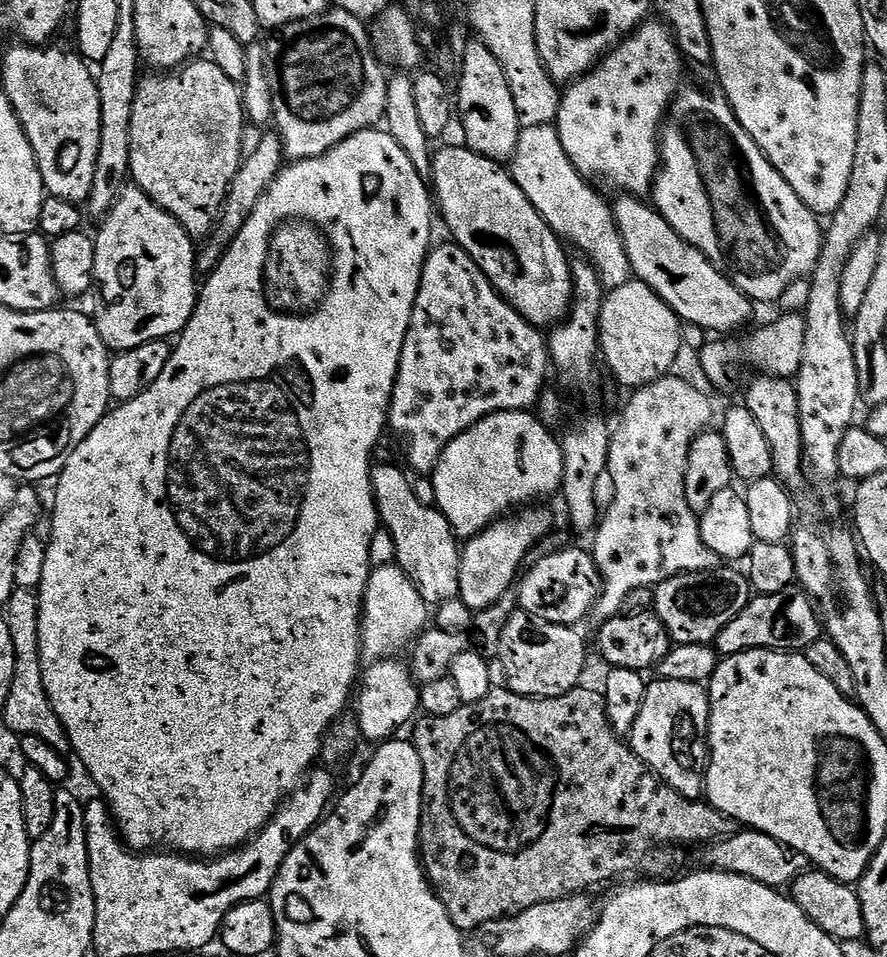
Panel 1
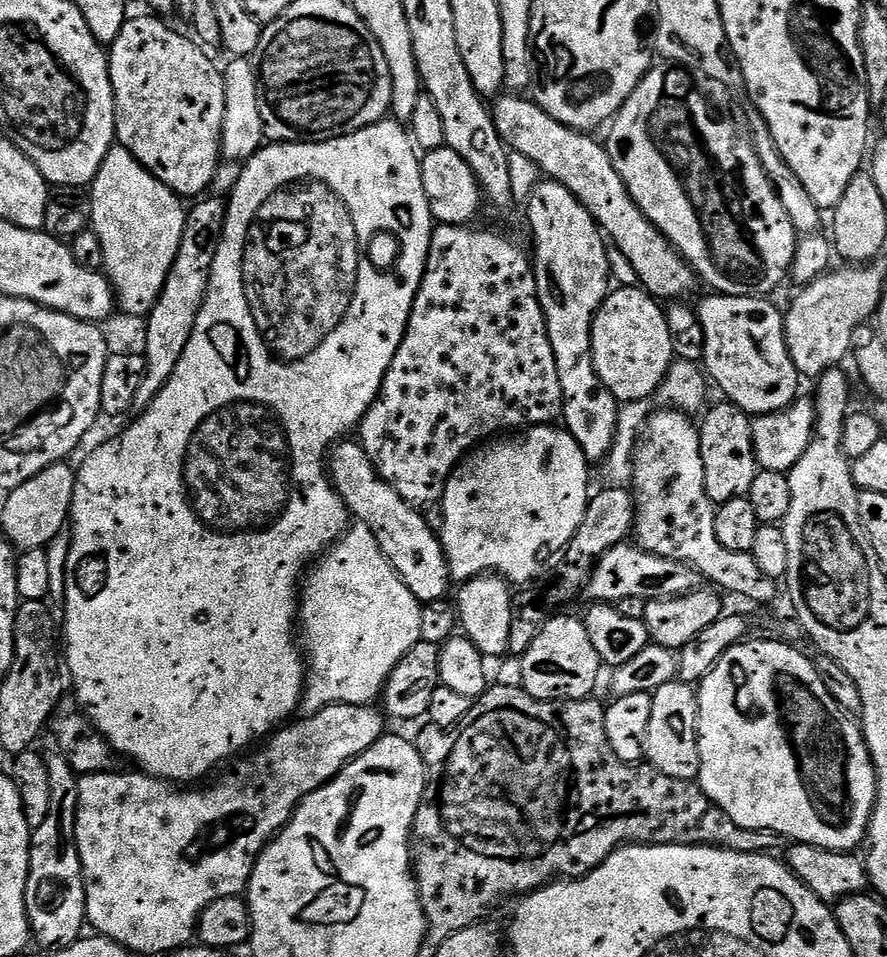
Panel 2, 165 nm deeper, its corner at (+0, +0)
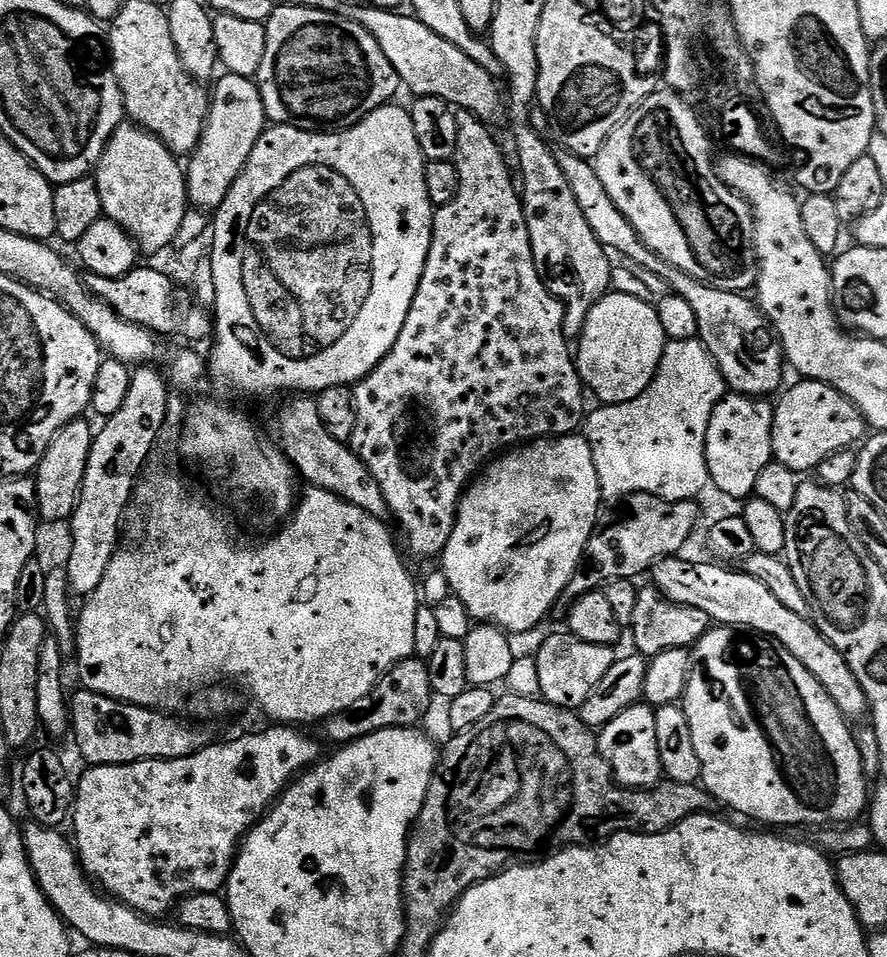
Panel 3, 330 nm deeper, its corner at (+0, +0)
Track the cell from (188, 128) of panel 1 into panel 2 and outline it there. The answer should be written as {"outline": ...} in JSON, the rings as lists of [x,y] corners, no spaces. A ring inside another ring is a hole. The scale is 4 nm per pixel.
{"outline":[[[147,14],[148,16],[133,15],[122,26],[122,34],[110,45],[108,52],[108,69],[110,70],[110,82],[112,89],[116,92],[116,140],[119,147],[128,148],[158,182],[162,182],[170,191],[176,193],[181,198],[200,198],[205,195],[212,187],[212,179],[222,162],[222,153],[220,143],[222,142],[222,118],[226,118],[226,90],[224,89],[224,73],[216,64],[207,56],[205,49],[201,47],[195,39],[183,36],[180,32],[175,32],[168,24],[163,24],[161,17],[156,14]]]}

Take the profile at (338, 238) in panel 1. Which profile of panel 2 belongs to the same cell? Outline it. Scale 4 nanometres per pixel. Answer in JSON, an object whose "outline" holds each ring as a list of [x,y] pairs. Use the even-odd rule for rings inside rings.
{"outline":[[[392,118],[379,120],[377,124],[371,124],[362,130],[339,136],[333,140],[323,142],[272,142],[261,148],[260,151],[255,152],[244,164],[244,173],[242,178],[238,178],[238,186],[234,186],[234,190],[227,197],[222,242],[218,246],[218,254],[214,254],[214,266],[208,283],[208,296],[204,299],[204,305],[198,314],[194,334],[190,334],[190,342],[186,342],[182,362],[178,362],[178,366],[174,366],[174,374],[170,374],[170,382],[166,382],[166,386],[162,386],[162,390],[154,398],[154,402],[150,402],[150,406],[137,415],[140,417],[121,436],[116,436],[113,440],[98,445],[85,458],[84,465],[79,465],[70,517],[70,533],[72,532],[72,536],[70,535],[68,545],[65,594],[62,599],[62,605],[64,605],[62,660],[66,665],[67,675],[70,677],[71,691],[72,688],[76,691],[76,700],[80,703],[81,710],[85,712],[81,713],[86,717],[88,723],[102,733],[113,752],[121,757],[129,756],[130,759],[136,760],[135,767],[139,771],[149,776],[155,776],[158,780],[171,782],[176,786],[191,785],[188,784],[191,780],[202,779],[207,772],[214,771],[223,760],[229,759],[228,761],[231,761],[233,758],[239,757],[245,750],[251,749],[257,742],[263,741],[269,734],[275,733],[291,717],[288,715],[295,708],[297,711],[301,707],[306,683],[306,656],[298,643],[298,585],[305,579],[313,561],[323,556],[337,540],[343,537],[350,527],[348,507],[336,492],[335,486],[332,485],[326,461],[329,459],[330,449],[333,445],[343,441],[345,437],[359,429],[360,423],[364,421],[364,416],[370,410],[370,406],[379,396],[382,382],[390,370],[390,362],[394,362],[394,354],[398,354],[398,346],[402,342],[404,331],[408,329],[410,310],[414,306],[414,298],[420,289],[430,254],[434,221],[428,195],[422,186],[420,162],[421,157],[414,147],[409,129],[403,123]]]}

